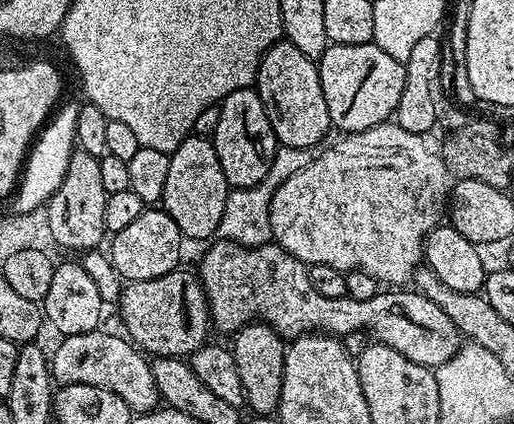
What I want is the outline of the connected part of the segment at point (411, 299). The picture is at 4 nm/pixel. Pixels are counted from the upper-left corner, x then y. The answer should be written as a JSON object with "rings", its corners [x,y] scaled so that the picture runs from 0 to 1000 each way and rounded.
{"rings":[[[434,568],[414,571],[412,578],[414,583],[399,597],[397,613],[389,620],[385,656],[405,703],[405,741],[411,769],[418,778],[422,771],[428,781],[461,785],[482,764],[514,762],[527,769],[553,804],[566,804],[584,790],[609,785],[667,795],[706,781],[722,785],[730,807],[782,833],[813,861],[842,870],[875,851],[875,842],[883,842],[899,816],[899,792],[883,767],[883,757],[875,757],[875,748],[868,748],[868,738],[860,738],[860,729],[852,729],[852,719],[837,710],[837,700],[819,696],[807,682],[796,682],[796,686],[786,686],[794,682],[747,682],[737,696],[720,700],[720,710],[689,710],[675,700],[644,705],[626,700],[626,691],[611,682],[611,663],[603,663],[599,642],[601,623],[560,592],[549,590],[543,573],[535,568],[508,583],[473,583],[461,573]]]}

